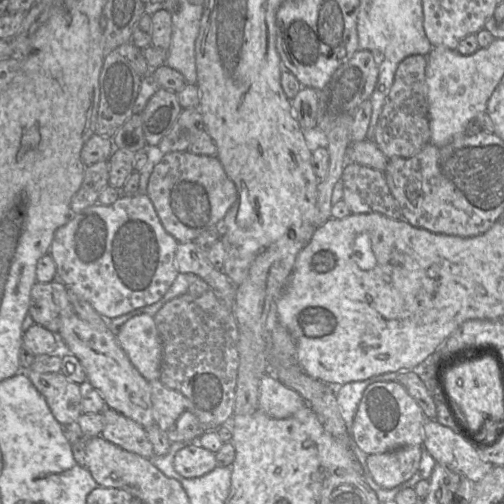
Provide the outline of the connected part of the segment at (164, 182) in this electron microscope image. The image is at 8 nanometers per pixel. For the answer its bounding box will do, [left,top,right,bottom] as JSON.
[147,151,238,243]

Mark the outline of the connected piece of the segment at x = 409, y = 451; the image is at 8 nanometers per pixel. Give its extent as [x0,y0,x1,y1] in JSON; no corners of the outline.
[367,445,422,489]

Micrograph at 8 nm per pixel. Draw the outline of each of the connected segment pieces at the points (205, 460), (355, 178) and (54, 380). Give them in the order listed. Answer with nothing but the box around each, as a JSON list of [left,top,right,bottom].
[[173,443,216,478],[342,162,401,220],[25,369,86,425]]

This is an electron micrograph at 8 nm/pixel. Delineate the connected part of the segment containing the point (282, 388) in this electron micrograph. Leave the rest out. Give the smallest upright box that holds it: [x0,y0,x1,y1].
[258,373,306,419]

